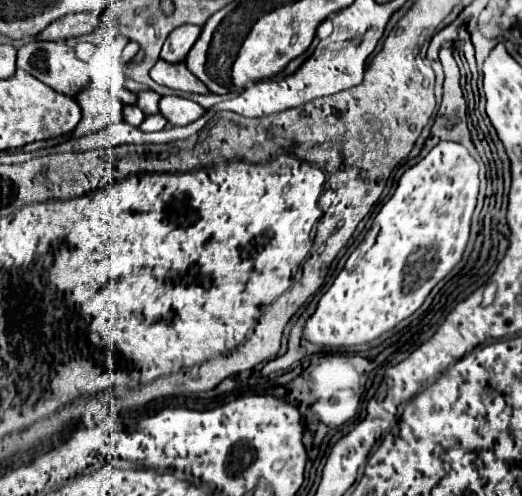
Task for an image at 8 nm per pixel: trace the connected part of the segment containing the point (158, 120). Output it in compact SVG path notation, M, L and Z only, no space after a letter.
M149 115L149 117L145 117L145 121L139 125L139 129L143 129L143 131L159 131L159 129L163 129L165 125L167 125L167 121L165 121L163 115Z

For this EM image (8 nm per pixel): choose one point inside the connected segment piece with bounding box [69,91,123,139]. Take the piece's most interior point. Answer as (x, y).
(97, 113)

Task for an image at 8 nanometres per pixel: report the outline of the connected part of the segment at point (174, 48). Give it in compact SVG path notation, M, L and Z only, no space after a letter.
M181 25L179 29L171 31L171 37L167 37L163 49L161 49L161 59L169 63L179 63L185 59L189 49L195 45L197 37L201 33L201 27L197 25Z

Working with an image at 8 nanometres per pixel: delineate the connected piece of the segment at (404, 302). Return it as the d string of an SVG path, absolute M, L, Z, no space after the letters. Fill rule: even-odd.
M455 141L437 143L419 163L409 167L393 193L393 197L375 215L373 227L361 245L349 255L343 271L335 277L329 291L319 299L317 309L303 325L303 339L319 347L347 347L369 343L391 331L397 323L411 317L431 293L431 289L461 261L469 233L471 217L479 193L479 163L469 151Z

